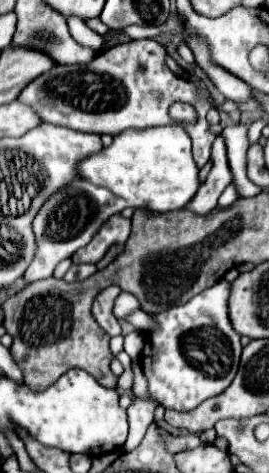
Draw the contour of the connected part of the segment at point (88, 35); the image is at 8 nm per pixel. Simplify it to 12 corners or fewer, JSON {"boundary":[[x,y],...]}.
{"boundary":[[68,16],[74,40],[100,50],[104,38],[90,30],[78,16]]}

